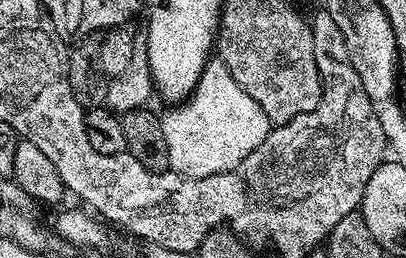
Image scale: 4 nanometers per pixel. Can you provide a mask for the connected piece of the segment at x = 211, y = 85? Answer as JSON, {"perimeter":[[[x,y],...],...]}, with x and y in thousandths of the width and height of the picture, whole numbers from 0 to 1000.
{"perimeter":[[[537,229],[512,236],[470,372],[414,422],[421,426],[414,430],[411,453],[406,438],[399,457],[411,558],[411,636],[429,667],[448,671],[453,686],[512,686],[517,671],[552,671],[584,647],[584,632],[594,632],[603,601],[623,589],[672,496],[653,430],[643,430],[633,395],[589,333],[584,306],[564,291],[564,260],[554,260],[554,244]]]}

